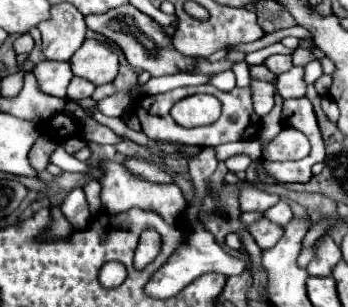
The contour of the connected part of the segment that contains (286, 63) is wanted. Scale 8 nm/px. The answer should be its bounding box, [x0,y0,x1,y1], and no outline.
[265,55,293,75]

